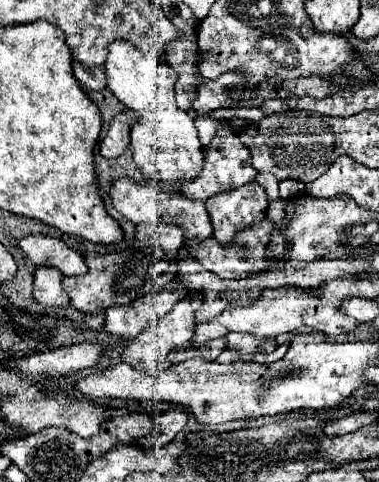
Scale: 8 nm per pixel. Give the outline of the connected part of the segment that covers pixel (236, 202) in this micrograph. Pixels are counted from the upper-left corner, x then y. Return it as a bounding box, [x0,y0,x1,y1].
[205,189,267,243]

